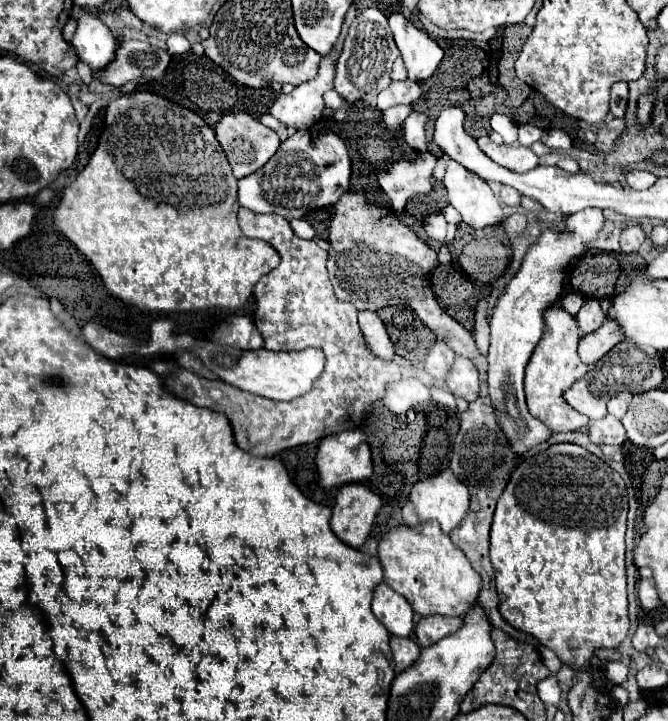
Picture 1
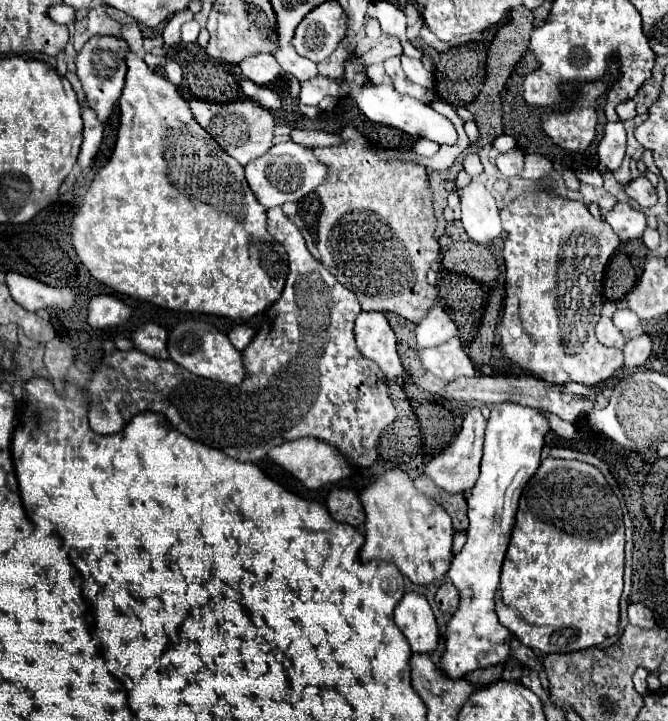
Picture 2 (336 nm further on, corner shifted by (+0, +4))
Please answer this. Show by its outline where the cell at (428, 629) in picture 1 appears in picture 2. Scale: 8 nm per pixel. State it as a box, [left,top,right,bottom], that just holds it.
[436,580,460,614]

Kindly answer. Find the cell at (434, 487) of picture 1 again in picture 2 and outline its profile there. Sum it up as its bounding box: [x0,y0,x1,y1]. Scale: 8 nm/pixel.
[424,408,487,496]

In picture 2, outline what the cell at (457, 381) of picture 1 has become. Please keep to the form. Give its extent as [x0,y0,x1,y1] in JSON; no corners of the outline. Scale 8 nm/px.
[418,338,476,382]

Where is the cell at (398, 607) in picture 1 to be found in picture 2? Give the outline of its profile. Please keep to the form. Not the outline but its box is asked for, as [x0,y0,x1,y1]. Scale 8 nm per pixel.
[394,592,440,654]

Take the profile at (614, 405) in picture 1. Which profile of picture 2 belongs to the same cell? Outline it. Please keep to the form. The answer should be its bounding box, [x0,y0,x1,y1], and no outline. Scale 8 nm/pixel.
[624,334,652,368]

